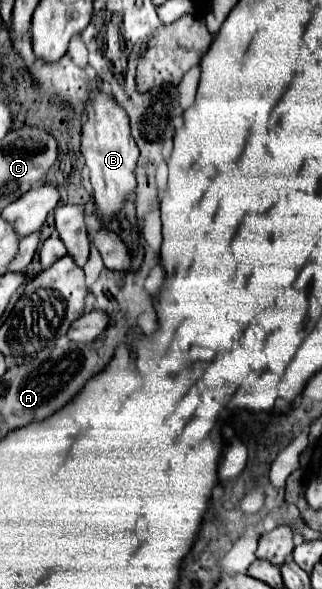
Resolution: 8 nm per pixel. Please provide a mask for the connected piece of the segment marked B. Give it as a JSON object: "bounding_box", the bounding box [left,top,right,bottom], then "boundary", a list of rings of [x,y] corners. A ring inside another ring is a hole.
{"bounding_box":[80,86,138,220],"boundary":[[[96,86],[90,88],[86,94],[84,114],[86,122],[82,122],[80,132],[80,152],[90,170],[90,182],[98,204],[98,216],[108,220],[124,206],[126,196],[136,188],[134,166],[138,160],[138,146],[130,136],[130,120],[124,108],[118,106],[118,102],[112,98],[112,94],[102,92]]]}

